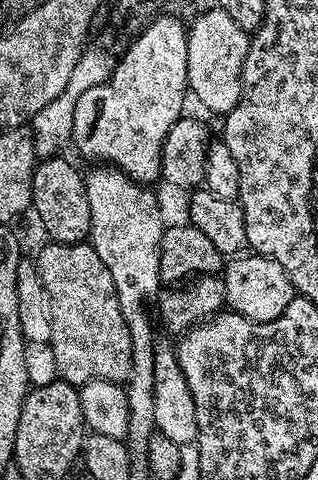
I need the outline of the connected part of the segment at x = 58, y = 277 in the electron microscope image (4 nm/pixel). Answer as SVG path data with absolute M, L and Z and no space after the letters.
M48 242L46 246L40 249L35 264L41 273L41 285L45 285L49 297L49 346L59 370L56 371L58 378L76 385L88 383L90 379L122 384L130 377L133 347L109 270L97 257L90 242Z

